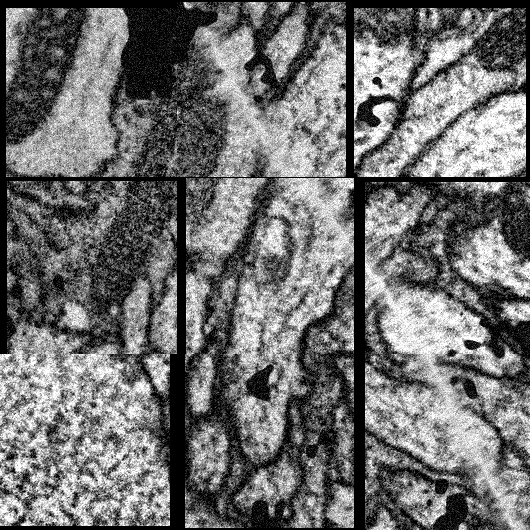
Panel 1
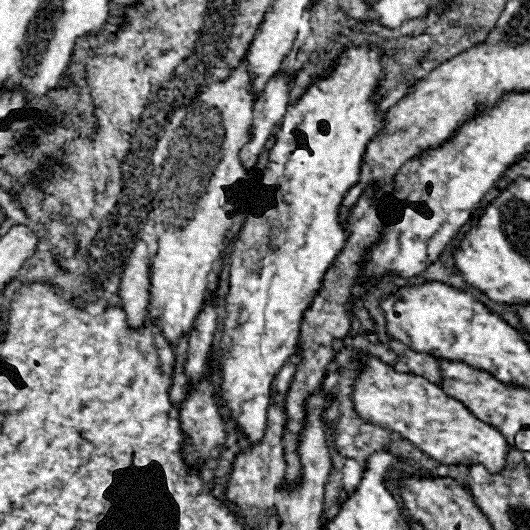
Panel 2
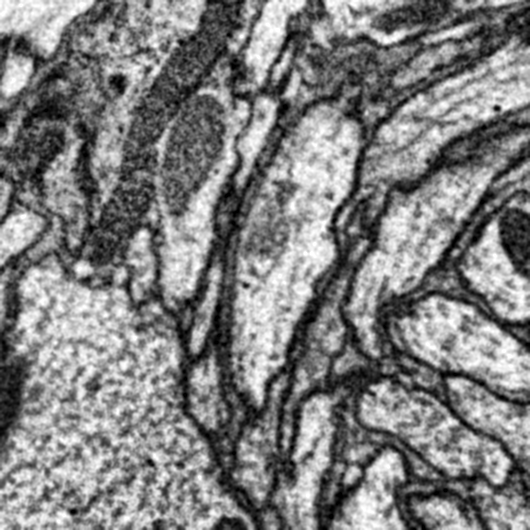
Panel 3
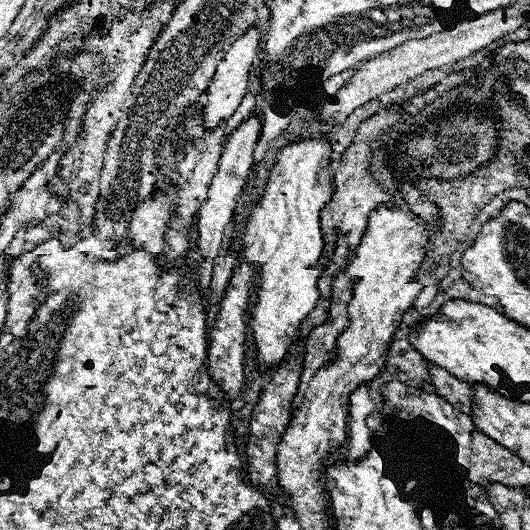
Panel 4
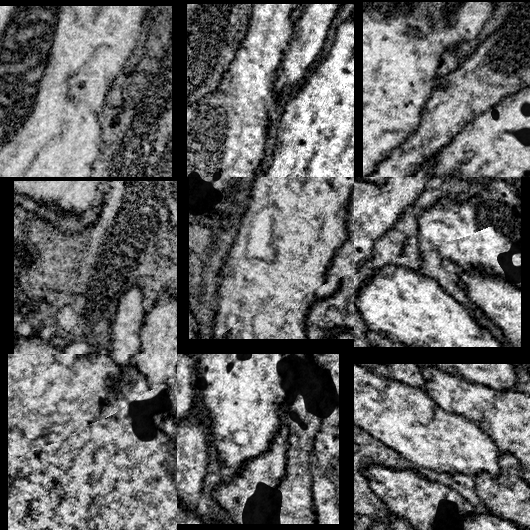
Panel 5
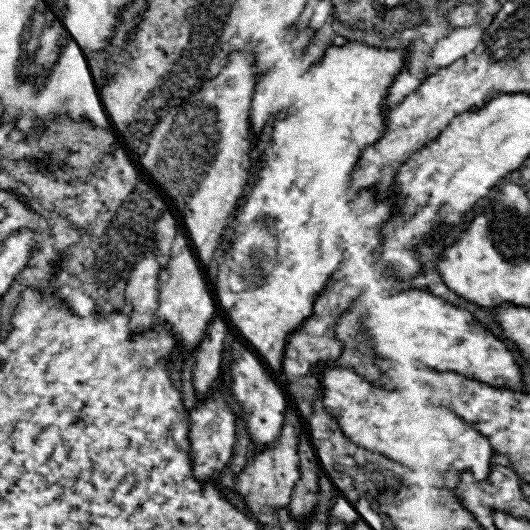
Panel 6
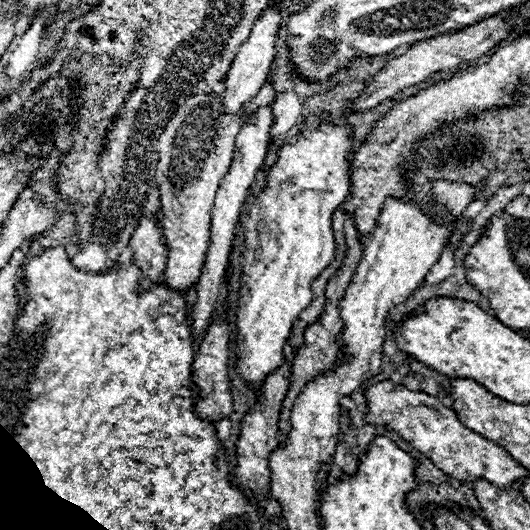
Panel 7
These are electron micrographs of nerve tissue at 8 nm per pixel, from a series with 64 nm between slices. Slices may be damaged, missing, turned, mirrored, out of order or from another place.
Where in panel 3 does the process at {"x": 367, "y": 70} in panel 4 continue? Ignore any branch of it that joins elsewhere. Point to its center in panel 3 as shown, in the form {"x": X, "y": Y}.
{"x": 430, "y": 58}

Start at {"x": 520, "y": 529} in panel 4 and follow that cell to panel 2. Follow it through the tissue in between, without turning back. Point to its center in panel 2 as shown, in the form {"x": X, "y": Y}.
{"x": 497, "y": 494}

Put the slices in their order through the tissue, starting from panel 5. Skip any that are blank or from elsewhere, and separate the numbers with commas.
5, 1, 6, 2, 3, 7, 4

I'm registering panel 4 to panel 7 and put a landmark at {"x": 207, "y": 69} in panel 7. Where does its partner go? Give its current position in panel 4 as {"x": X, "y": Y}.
{"x": 198, "y": 69}

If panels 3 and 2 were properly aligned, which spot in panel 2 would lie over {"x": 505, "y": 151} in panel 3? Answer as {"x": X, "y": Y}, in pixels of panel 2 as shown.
{"x": 506, "y": 140}

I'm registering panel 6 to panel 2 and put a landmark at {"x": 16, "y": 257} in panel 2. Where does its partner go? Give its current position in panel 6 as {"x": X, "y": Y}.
{"x": 28, "y": 246}

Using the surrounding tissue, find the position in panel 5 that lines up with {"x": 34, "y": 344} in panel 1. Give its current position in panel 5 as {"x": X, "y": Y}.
{"x": 30, "y": 342}

